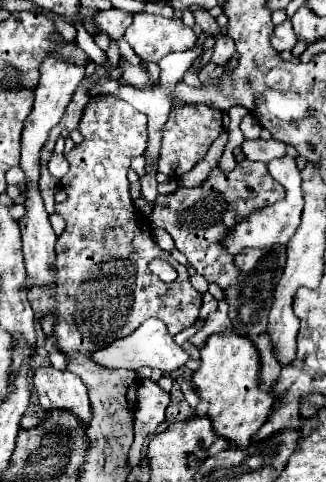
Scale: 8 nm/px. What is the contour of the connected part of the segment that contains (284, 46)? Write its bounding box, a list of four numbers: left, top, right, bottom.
[272,21,296,51]

